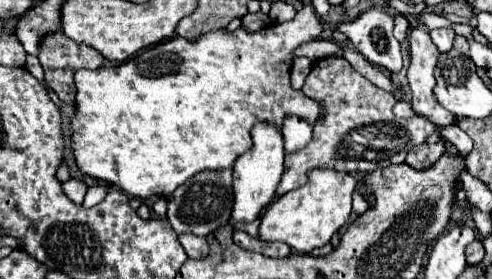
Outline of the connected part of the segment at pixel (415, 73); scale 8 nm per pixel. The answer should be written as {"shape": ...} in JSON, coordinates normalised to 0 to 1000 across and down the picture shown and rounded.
{"shape":[[[839,104],[831,118],[831,161],[835,161],[835,211],[831,211],[831,247],[827,247],[827,283],[831,312],[839,333],[839,391],[852,412],[864,412],[876,441],[884,448],[913,448],[921,441],[921,412],[904,398],[884,341],[884,247],[888,247],[888,211],[892,183],[880,168],[880,147],[872,133],[868,104]]]}

